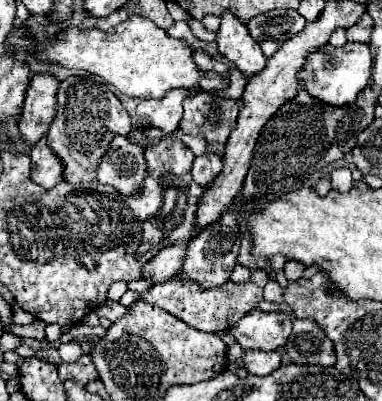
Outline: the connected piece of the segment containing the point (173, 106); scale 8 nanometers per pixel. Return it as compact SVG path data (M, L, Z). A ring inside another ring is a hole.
M170 90L160 100L144 100L138 104L138 118L148 118L148 138L160 140L178 128L182 120L182 100L194 92Z

